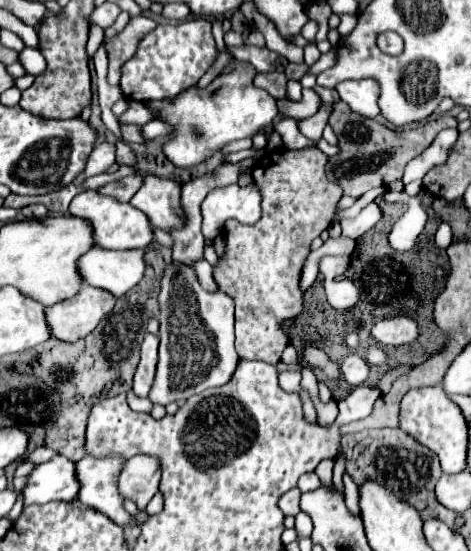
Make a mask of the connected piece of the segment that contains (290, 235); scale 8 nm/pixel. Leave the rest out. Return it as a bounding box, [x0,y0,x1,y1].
[214,147,342,365]

